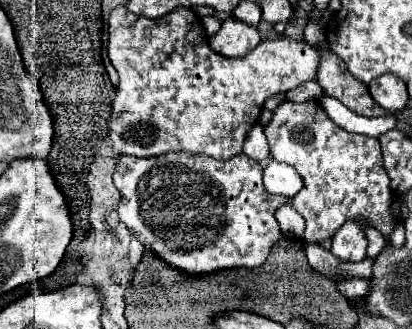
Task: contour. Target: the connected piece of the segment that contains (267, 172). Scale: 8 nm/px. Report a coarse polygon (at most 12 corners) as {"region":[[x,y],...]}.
{"region":[[268,160],[264,186],[292,198],[302,178],[292,166]]}

